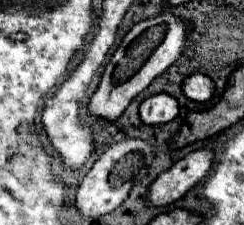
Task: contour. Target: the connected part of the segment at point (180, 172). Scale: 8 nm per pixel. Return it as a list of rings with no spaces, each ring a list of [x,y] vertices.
[[[201,148],[189,152],[185,158],[175,162],[169,170],[157,176],[149,188],[149,200],[153,206],[165,206],[185,196],[197,182],[201,182],[211,170],[215,160],[213,148]]]

